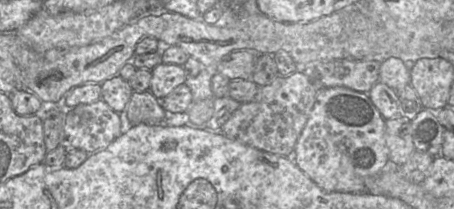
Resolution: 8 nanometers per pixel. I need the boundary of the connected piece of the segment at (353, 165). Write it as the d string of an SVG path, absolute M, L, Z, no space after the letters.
M347 87L318 90L314 106L296 142L293 161L327 192L364 192L364 179L390 166L385 119L367 93Z

